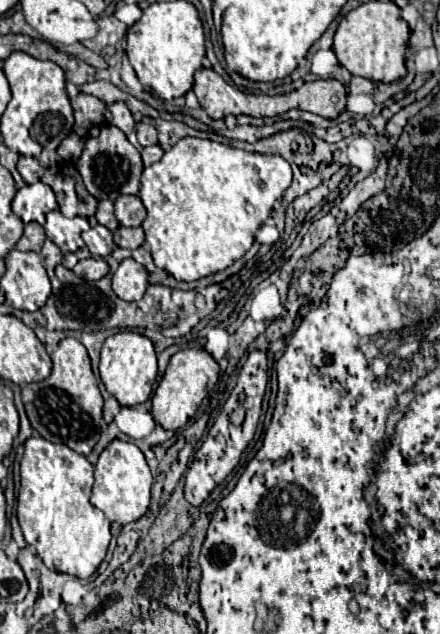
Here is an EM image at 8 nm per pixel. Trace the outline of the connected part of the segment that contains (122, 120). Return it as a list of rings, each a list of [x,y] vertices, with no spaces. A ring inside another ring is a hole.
[[[112,104],[109,106],[105,118],[106,123],[122,128],[126,134],[130,134],[134,130],[134,120],[132,120],[132,114],[126,108],[126,104]]]

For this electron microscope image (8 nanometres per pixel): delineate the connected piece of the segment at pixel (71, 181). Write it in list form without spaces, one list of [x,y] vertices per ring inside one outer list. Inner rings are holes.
[[[72,164],[50,166],[44,172],[42,182],[54,190],[60,212],[64,216],[68,216],[68,218],[94,216],[98,200],[94,196],[90,196],[88,190],[84,188],[84,182],[82,182],[76,166],[72,166]]]

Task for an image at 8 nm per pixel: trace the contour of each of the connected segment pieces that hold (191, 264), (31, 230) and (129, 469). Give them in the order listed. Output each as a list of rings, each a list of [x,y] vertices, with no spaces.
[[[182,138],[174,144],[160,162],[144,168],[140,178],[140,198],[148,210],[142,229],[150,246],[156,268],[166,270],[176,280],[194,282],[198,278],[216,274],[242,258],[252,242],[256,230],[270,216],[276,200],[292,184],[292,168],[282,156],[244,152],[202,138]]]
[[[30,222],[24,226],[24,234],[22,238],[18,240],[16,244],[16,250],[32,250],[32,252],[40,252],[42,244],[46,240],[46,234],[44,234],[44,228],[36,222]]]
[[[112,440],[100,454],[100,460],[96,464],[94,472],[94,486],[92,486],[92,498],[90,502],[100,508],[108,520],[130,524],[138,518],[142,518],[150,504],[150,486],[152,486],[152,474],[148,468],[148,462],[140,448],[132,442],[124,440]]]

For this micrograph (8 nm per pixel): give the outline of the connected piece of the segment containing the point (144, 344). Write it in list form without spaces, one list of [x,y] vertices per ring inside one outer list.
[[[118,332],[106,338],[100,352],[100,378],[104,388],[118,400],[120,406],[136,406],[150,398],[156,382],[156,352],[152,342],[138,332]]]

